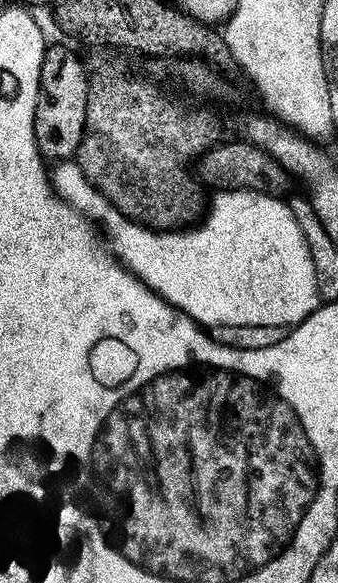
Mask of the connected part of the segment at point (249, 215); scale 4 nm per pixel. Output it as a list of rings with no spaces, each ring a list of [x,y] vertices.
[[[226,189],[216,196],[213,206],[212,203],[208,206],[207,219],[188,228],[181,236],[130,221],[112,205],[100,200],[91,202],[88,212],[97,213],[96,220],[99,225],[101,220],[100,228],[111,242],[111,249],[117,260],[146,287],[159,294],[168,305],[183,313],[191,311],[196,324],[202,327],[292,327],[305,321],[317,310],[319,304],[317,270],[303,231],[296,223],[289,204],[280,196],[259,190]]]

